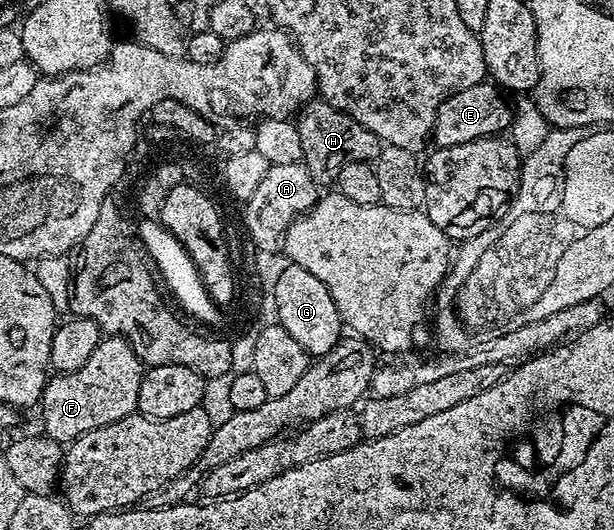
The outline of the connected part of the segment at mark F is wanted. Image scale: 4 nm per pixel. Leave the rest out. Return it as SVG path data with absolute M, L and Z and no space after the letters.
M120 336L101 339L94 354L78 370L53 375L45 383L38 405L44 419L43 435L67 446L82 434L98 430L98 426L110 426L110 422L118 422L136 412L138 386L142 386L145 369L141 357L140 360L136 357L128 342Z

